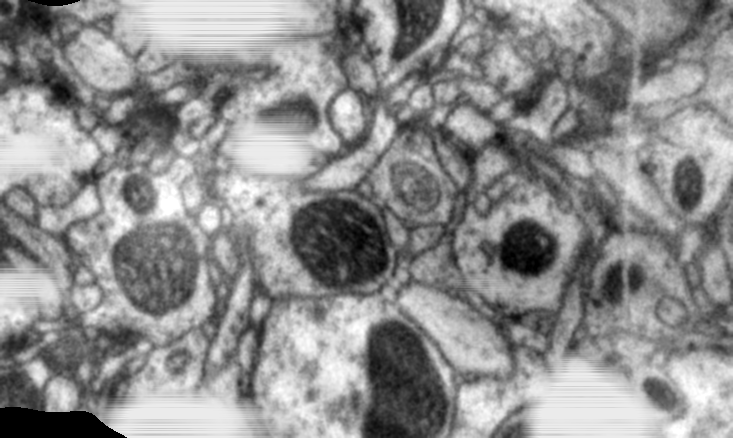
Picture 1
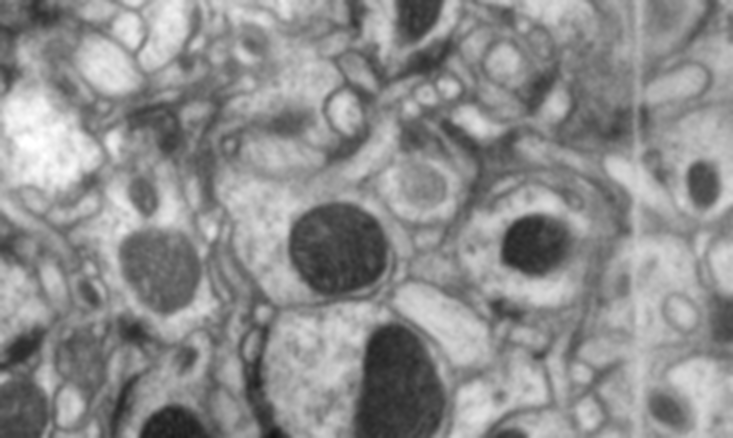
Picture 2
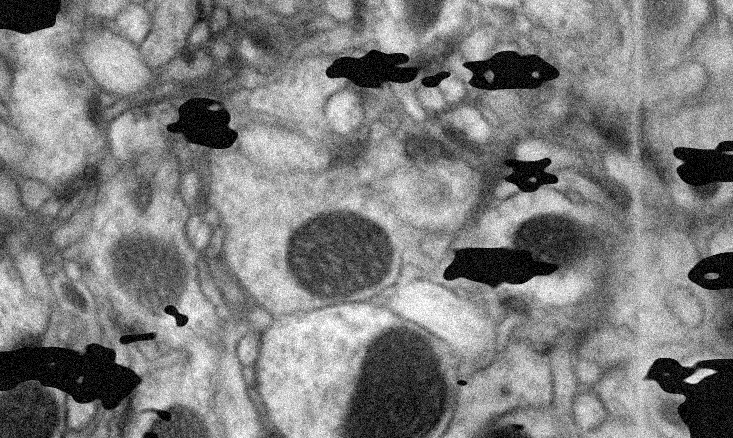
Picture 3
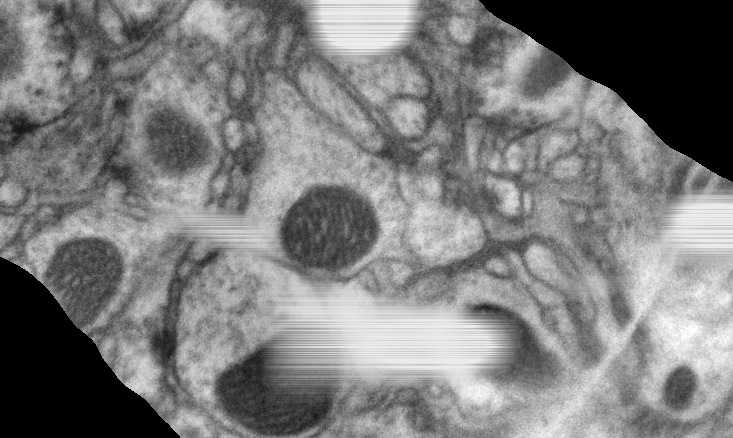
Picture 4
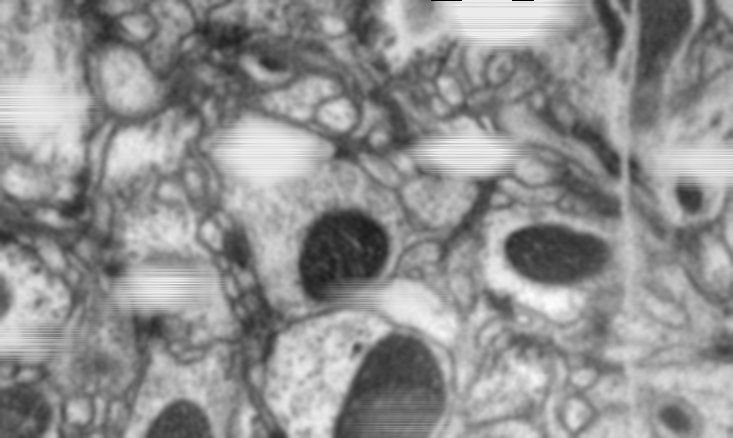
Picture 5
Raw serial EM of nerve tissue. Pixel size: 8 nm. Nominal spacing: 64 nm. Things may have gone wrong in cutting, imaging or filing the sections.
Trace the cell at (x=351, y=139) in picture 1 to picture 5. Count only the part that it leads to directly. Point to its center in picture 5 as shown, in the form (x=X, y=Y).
(x=337, y=114)

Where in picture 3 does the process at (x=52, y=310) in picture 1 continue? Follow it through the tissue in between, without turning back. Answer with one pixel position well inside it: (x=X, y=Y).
(x=27, y=262)

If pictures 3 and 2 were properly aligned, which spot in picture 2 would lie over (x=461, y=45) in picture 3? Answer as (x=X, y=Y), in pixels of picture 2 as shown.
(x=460, y=46)

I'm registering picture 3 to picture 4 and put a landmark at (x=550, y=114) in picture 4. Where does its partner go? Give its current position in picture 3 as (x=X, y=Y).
(x=456, y=26)

